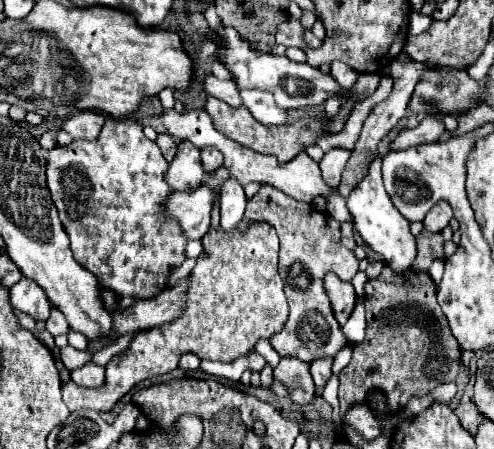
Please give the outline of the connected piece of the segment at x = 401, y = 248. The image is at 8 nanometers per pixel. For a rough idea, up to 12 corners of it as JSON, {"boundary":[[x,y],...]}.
{"boundary":[[381,156],[347,198],[359,236],[395,270],[415,260],[409,220],[393,208]]}

